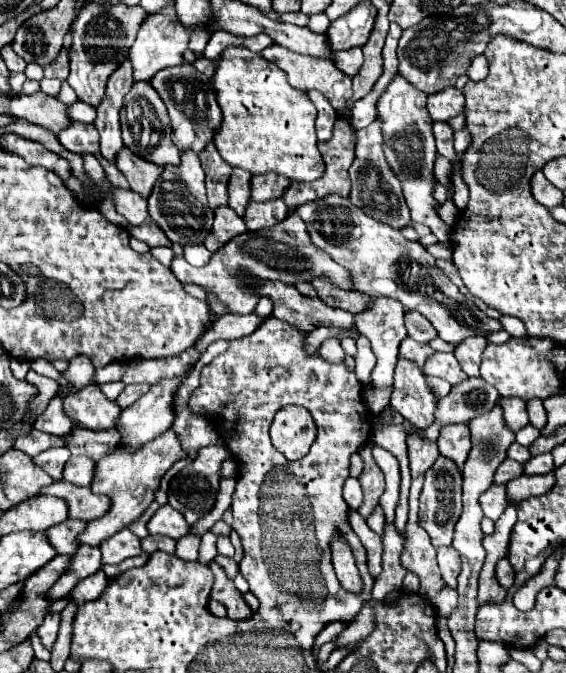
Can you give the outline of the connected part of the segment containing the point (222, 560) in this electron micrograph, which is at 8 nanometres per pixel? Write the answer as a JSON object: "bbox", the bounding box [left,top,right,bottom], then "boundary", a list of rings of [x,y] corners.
{"bbox":[214,554,239,580],"boundary":[[[217,554],[214,560],[225,569],[228,578],[231,580],[233,580],[236,574],[239,572],[239,566],[236,564],[236,562],[234,562],[233,558],[228,558]]]}

